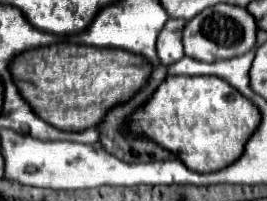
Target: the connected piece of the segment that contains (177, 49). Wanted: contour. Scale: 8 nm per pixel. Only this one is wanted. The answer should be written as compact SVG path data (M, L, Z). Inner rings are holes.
M168 19L164 29L158 35L158 59L164 65L172 65L174 61L180 61L184 57L184 45L182 45L182 31L186 21Z

